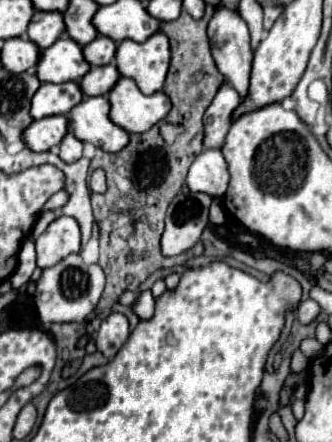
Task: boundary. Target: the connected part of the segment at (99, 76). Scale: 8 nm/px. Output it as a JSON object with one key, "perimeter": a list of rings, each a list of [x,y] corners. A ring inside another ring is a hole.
{"perimeter":[[[110,62],[106,66],[92,66],[78,84],[84,96],[102,96],[116,84],[118,78],[120,74],[116,70],[116,64]]]}

